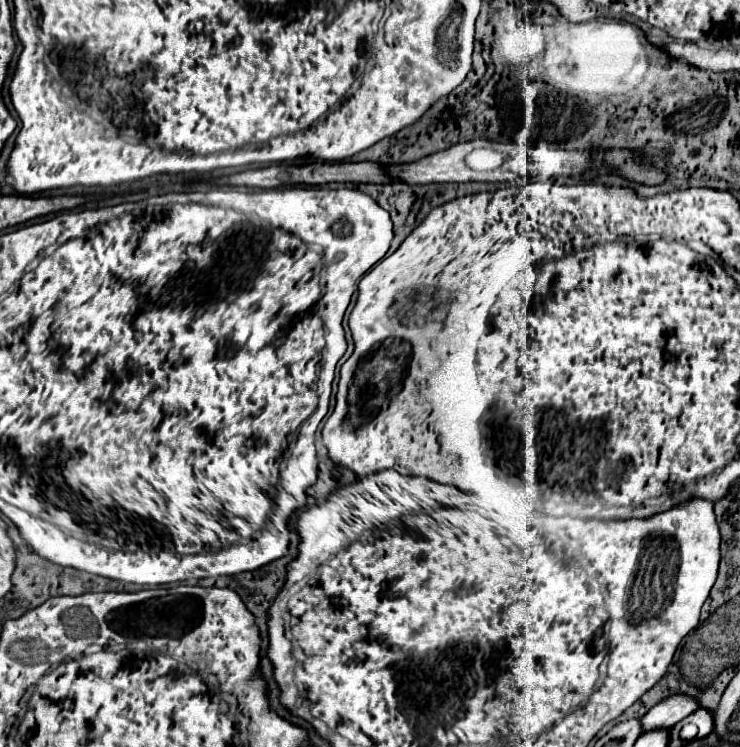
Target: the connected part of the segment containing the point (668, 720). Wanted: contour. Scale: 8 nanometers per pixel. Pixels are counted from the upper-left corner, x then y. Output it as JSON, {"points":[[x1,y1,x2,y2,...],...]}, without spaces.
{"points":[[684,693,670,695,670,697,662,699,660,703,656,703,642,717,644,731,652,731,652,729,660,729,660,727,674,727,678,721,682,721,684,717,694,713,698,709,698,705,700,703,692,695,684,695]]}

